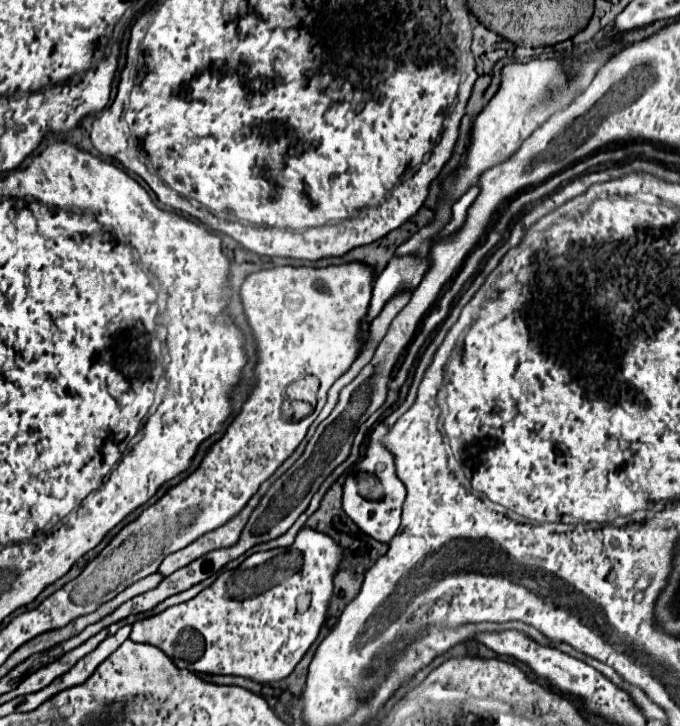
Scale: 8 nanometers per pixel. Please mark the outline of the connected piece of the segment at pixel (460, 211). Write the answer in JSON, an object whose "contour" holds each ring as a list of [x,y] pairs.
{"contour":[[[472,186],[454,206],[452,206],[452,220],[444,226],[444,230],[434,238],[434,240],[438,240],[440,236],[446,236],[446,234],[452,234],[452,232],[456,232],[462,224],[464,224],[464,216],[466,216],[466,210],[468,210],[468,206],[472,204],[472,200],[478,196],[478,186]]]}

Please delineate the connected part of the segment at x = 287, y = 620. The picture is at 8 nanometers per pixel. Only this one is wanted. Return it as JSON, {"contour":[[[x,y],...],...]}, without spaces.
{"contour":[[[304,526],[290,548],[256,552],[236,570],[222,572],[192,600],[134,622],[130,640],[158,646],[178,668],[186,668],[190,672],[242,676],[260,684],[278,682],[296,668],[296,664],[308,652],[308,646],[312,646],[312,642],[318,638],[320,628],[326,622],[330,598],[334,594],[334,576],[342,562],[342,554],[340,544],[328,534],[308,530],[308,526]]]}

